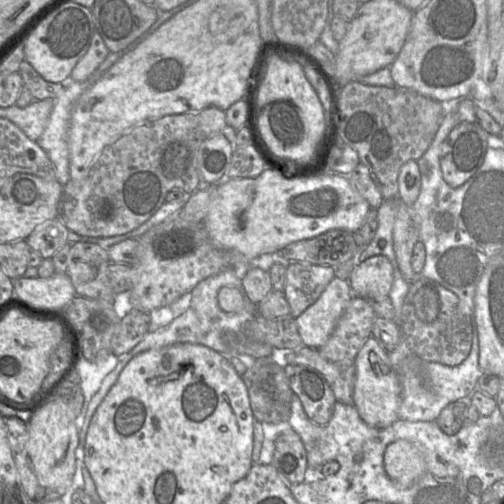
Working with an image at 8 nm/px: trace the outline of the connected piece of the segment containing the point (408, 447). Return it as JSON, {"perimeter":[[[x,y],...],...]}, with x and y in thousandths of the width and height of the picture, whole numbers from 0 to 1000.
{"perimeter":[[[788,873],[766,887],[762,931],[788,966],[810,968],[839,942],[845,921],[833,895],[815,877]]]}

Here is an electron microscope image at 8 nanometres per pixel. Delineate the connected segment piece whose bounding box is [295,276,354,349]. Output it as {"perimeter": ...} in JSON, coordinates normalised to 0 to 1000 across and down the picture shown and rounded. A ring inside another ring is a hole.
{"perimeter":[[[663,550],[635,589],[585,631],[603,687],[633,692],[659,663],[698,579],[688,556]]]}

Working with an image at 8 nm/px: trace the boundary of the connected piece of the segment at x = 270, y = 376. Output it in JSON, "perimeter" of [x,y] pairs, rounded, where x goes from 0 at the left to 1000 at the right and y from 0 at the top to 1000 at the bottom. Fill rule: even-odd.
{"perimeter":[[[498,706],[478,708],[478,714],[490,728],[480,752],[492,772],[496,804],[506,831],[518,839],[542,841],[571,833],[577,790],[583,780],[563,732],[548,722],[536,706],[510,712]]]}

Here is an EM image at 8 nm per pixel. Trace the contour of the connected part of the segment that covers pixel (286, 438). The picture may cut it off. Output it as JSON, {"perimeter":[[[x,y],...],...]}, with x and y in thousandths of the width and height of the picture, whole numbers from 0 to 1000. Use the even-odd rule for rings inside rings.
{"perimeter":[[[569,849],[550,865],[536,921],[573,962],[603,954],[609,899],[595,865],[581,849]]]}

